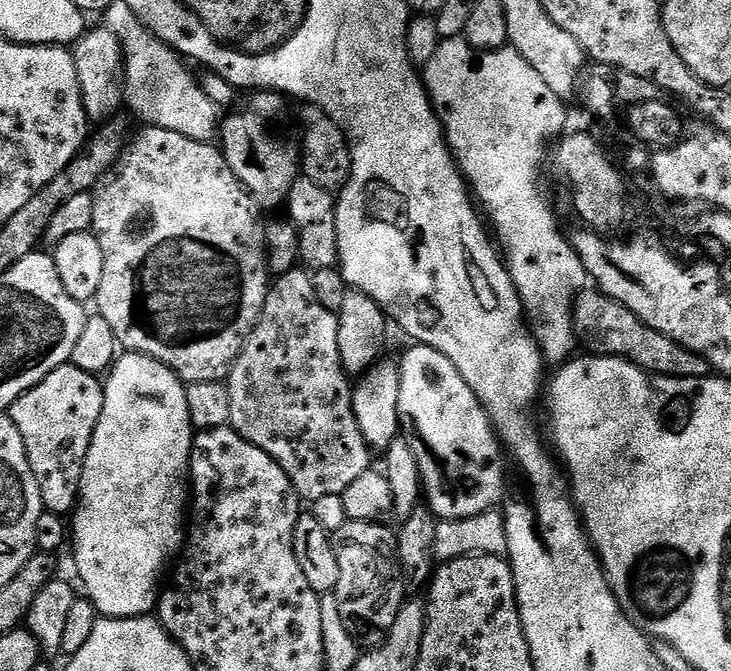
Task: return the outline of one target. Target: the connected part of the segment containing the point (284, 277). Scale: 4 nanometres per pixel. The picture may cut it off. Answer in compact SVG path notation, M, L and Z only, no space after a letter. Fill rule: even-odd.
M303 267L291 268L271 281L262 314L228 370L230 394L228 424L258 450L266 450L290 478L301 501L343 496L346 486L373 467L374 452L358 428L352 405L353 381L338 358L338 315L326 310Z

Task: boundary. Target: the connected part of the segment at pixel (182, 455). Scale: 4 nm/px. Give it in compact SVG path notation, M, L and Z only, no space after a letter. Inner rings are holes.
M125 351L117 359L107 373L104 385L104 405L102 406L102 418L98 418L98 426L94 430L94 438L90 442L90 450L86 454L86 462L82 470L82 482L80 483L80 498L74 509L74 515L70 520L70 548L76 551L76 572L84 583L87 599L101 617L114 620L125 620L135 616L147 616L157 607L158 593L162 584L159 584L160 575L164 567L173 563L174 557L183 549L186 539L186 509L190 504L190 465L192 462L192 442L194 429L190 418L190 406L188 405L188 390L183 380L172 369L167 368L162 362L158 362L149 356L143 356L141 352Z

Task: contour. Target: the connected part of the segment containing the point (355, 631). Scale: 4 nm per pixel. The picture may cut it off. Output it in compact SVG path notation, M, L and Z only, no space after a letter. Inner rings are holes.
M349 519L337 532L331 533L331 538L338 560L336 609L342 614L350 638L354 638L361 649L371 650L388 637L394 618L406 603L406 581L396 553L396 532L384 524Z

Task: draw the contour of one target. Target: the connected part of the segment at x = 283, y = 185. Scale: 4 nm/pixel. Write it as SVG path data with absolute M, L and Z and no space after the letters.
M256 90L251 93L244 116L223 117L218 128L218 140L230 170L248 189L261 209L276 208L287 201L302 172L302 144L288 129L288 104L279 92Z

